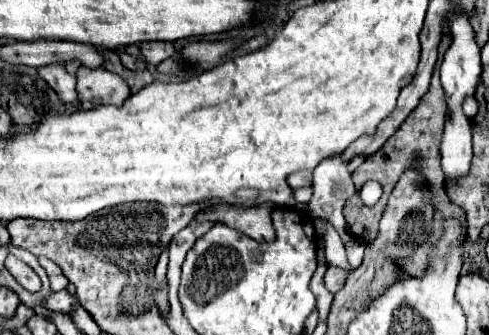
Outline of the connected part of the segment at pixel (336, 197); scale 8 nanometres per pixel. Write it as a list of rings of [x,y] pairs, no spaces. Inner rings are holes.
[[[341,154],[323,160],[323,164],[313,170],[313,196],[305,208],[313,218],[327,220],[339,232],[343,242],[353,238],[347,232],[347,224],[341,212],[353,192],[353,180],[347,172],[347,164],[341,160]]]

